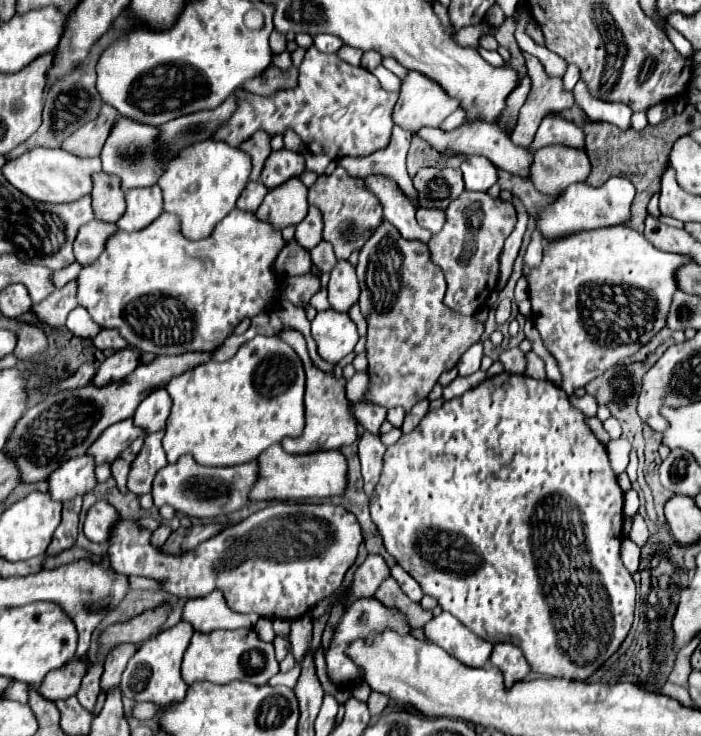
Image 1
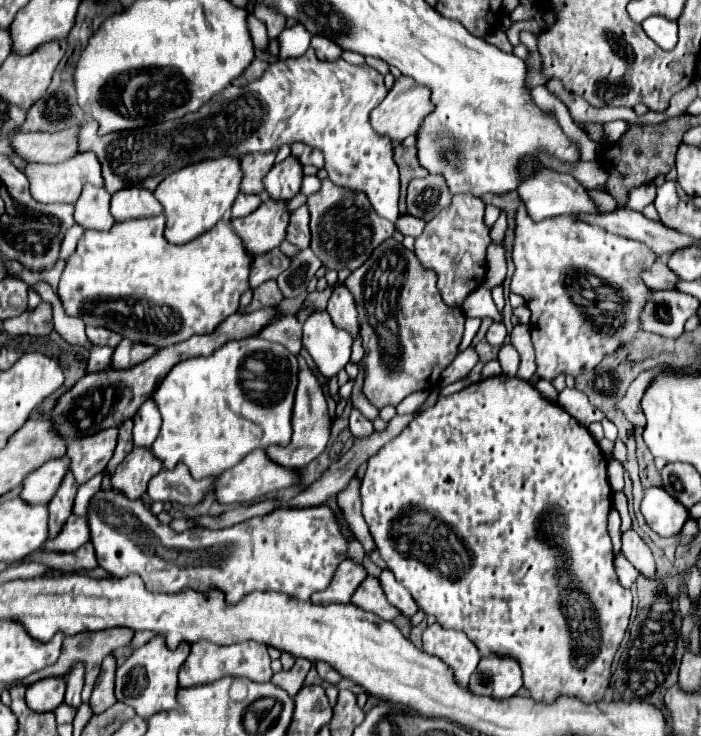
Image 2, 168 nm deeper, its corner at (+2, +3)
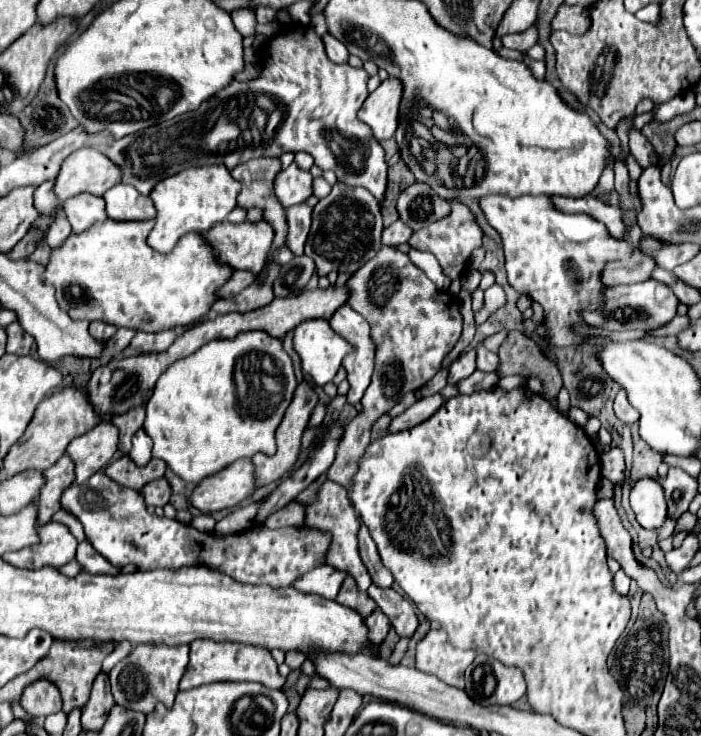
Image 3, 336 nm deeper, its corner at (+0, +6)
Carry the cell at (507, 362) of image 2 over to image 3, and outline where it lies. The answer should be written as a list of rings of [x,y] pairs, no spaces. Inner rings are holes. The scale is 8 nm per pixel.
[[[496,283],[493,284],[484,292],[484,307],[474,313],[476,325],[484,323],[495,310],[503,307],[505,303],[506,295],[503,288]]]

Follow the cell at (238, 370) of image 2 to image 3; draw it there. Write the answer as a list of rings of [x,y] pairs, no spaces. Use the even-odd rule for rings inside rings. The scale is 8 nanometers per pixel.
[[[247,331],[239,333],[235,339],[211,341],[203,345],[199,353],[177,361],[163,373],[163,377],[159,377],[153,395],[145,405],[147,417],[143,423],[143,429],[153,439],[153,457],[163,459],[167,467],[183,481],[199,483],[203,477],[225,469],[237,459],[253,457],[255,453],[271,455],[277,449],[275,429],[293,399],[295,387],[297,377],[293,363],[291,357],[283,351],[281,339],[273,339],[263,331]],[[247,369],[257,369],[257,375],[249,377],[247,385],[243,387],[239,373],[247,373]]]

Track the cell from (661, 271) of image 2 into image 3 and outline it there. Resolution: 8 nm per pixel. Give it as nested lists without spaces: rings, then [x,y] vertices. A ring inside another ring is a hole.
[[[633,247],[631,257],[627,257],[625,261],[613,261],[611,265],[603,267],[601,281],[607,287],[639,283],[639,281],[649,279],[653,265],[655,265],[655,261],[649,255],[643,255],[639,249]]]

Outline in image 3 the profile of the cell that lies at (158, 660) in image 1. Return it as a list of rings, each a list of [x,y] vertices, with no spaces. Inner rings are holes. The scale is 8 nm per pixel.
[[[167,645],[133,647],[133,651],[123,661],[119,661],[109,673],[115,703],[125,709],[141,713],[151,713],[155,709],[155,703],[159,701],[169,709],[177,695],[177,685],[187,669],[187,663],[189,663],[189,645],[177,645],[175,649],[167,649]]]

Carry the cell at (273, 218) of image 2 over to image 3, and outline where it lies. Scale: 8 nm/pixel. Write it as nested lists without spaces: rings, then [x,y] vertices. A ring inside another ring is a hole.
[[[227,221],[215,225],[213,229],[209,229],[207,233],[203,233],[203,239],[207,245],[211,245],[213,253],[215,253],[215,259],[219,263],[227,263],[231,265],[231,269],[239,271],[251,271],[251,273],[259,273],[265,265],[265,257],[271,249],[271,243],[273,243],[273,229],[269,223],[265,221],[259,221],[259,223],[239,223],[239,225],[231,225]]]

